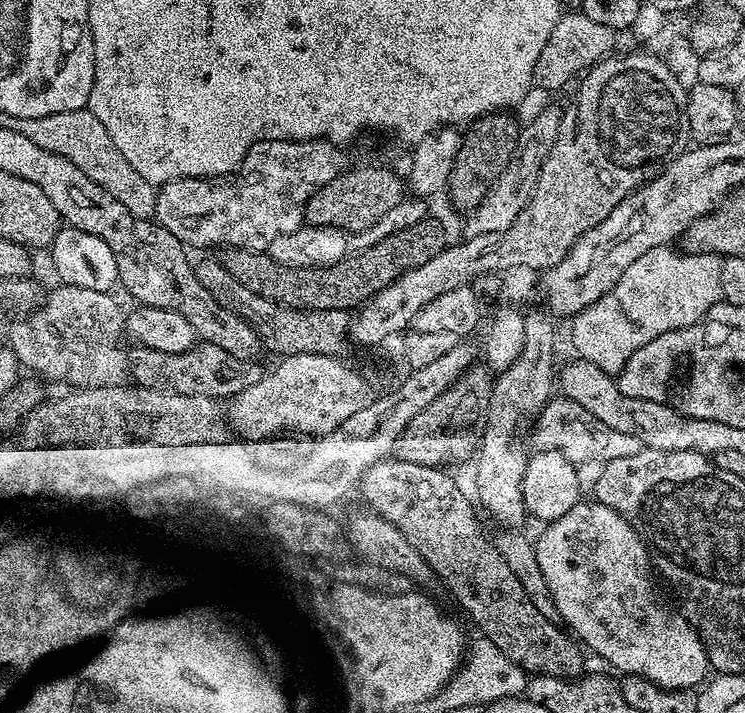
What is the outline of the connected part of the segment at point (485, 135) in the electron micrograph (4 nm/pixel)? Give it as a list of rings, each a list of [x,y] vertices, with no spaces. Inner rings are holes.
[[[493,110],[471,122],[468,136],[466,132],[457,152],[453,172],[446,187],[446,192],[452,195],[454,203],[469,206],[481,204],[488,191],[496,185],[496,179],[506,170],[516,149],[516,139],[519,138],[521,129],[515,118],[507,114],[504,110]]]

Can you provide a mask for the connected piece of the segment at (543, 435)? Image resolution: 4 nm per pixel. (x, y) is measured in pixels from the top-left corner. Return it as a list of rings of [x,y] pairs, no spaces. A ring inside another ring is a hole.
[[[565,396],[552,397],[539,412],[536,421],[538,424],[534,438],[539,444],[537,447],[545,451],[559,451],[577,466],[594,460],[611,462],[633,457],[645,448],[640,438],[633,432],[620,433],[602,422],[597,423],[595,417],[590,416],[586,409]],[[596,429],[599,432],[598,438],[594,436]]]

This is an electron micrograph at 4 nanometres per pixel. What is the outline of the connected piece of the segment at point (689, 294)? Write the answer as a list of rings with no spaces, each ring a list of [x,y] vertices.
[[[672,246],[655,248],[642,254],[642,258],[630,262],[630,270],[622,274],[616,285],[571,321],[572,344],[583,361],[609,374],[619,373],[625,360],[631,358],[643,344],[656,336],[673,332],[675,328],[685,328],[695,320],[701,320],[718,303],[722,296],[721,257],[703,250],[675,252],[674,249]]]

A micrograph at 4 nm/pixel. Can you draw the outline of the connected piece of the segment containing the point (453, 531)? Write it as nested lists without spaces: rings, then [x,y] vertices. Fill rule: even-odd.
[[[397,458],[380,459],[363,474],[364,496],[372,503],[369,505],[376,512],[389,520],[393,529],[411,541],[421,552],[433,573],[441,576],[456,591],[461,606],[476,619],[477,626],[484,631],[481,633],[498,650],[504,652],[528,674],[575,677],[579,673],[576,671],[584,664],[584,656],[580,653],[581,645],[567,631],[564,633],[558,625],[551,624],[548,621],[551,619],[537,608],[533,600],[528,599],[526,590],[522,582],[518,582],[511,565],[504,561],[495,547],[490,548],[480,537],[476,514],[471,504],[456,489],[455,478],[446,471],[448,470],[443,467],[432,467]]]

